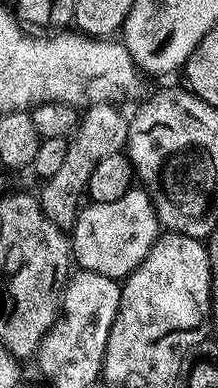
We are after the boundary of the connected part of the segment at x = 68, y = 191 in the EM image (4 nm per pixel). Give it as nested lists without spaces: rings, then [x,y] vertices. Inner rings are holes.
[[[96,102],[82,109],[79,125],[71,133],[65,162],[57,169],[53,178],[42,181],[43,189],[37,192],[37,199],[44,213],[58,228],[71,230],[75,227],[75,219],[85,200],[87,183],[101,158],[109,158],[109,154],[123,152],[127,147],[128,117],[118,112],[116,105],[111,102]],[[83,200],[83,201],[82,201]]]

